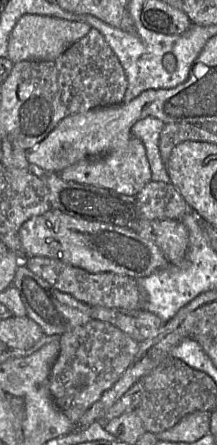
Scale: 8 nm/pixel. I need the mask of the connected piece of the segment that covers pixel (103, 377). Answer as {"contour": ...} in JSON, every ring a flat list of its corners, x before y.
{"contour":[[90,320,61,335,60,351,49,378,55,405,76,424,124,374,139,350,139,343,109,322]]}

